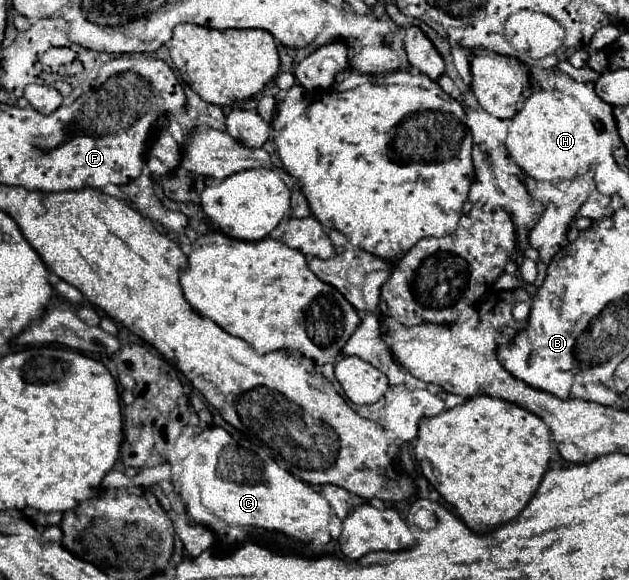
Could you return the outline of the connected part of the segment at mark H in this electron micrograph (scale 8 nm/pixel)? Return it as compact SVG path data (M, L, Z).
M535 90L524 108L512 118L506 138L512 160L536 180L558 180L582 176L598 154L598 128L576 98L556 90Z

